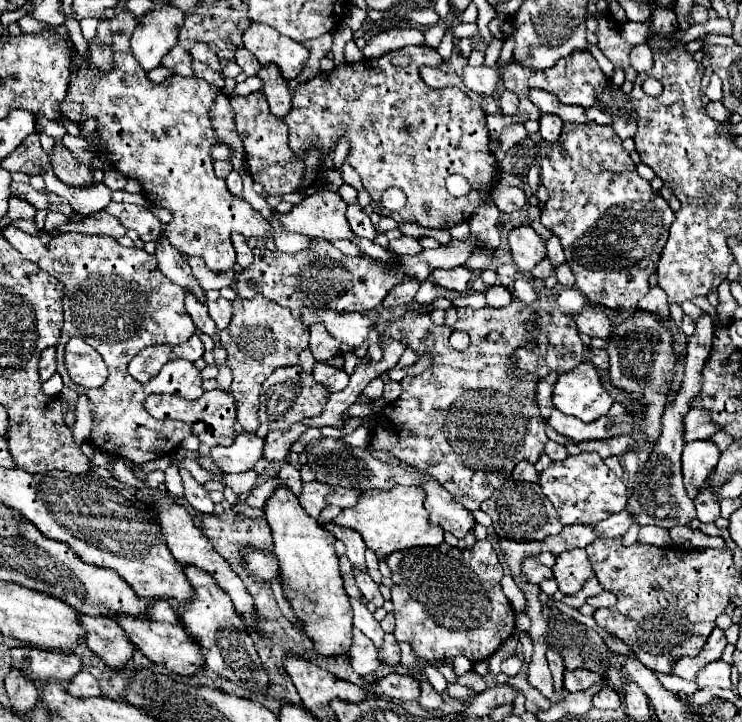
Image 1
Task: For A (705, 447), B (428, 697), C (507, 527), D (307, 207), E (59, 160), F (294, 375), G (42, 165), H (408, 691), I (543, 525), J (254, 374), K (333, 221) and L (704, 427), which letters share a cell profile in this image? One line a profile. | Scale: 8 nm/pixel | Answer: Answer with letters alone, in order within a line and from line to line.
A
B
C I
D K
E
F
G
H
J
L

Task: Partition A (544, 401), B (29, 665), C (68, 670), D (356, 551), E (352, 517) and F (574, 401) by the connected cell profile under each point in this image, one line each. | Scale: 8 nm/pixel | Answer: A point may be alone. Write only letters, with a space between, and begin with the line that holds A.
A
B C
D
E
F

